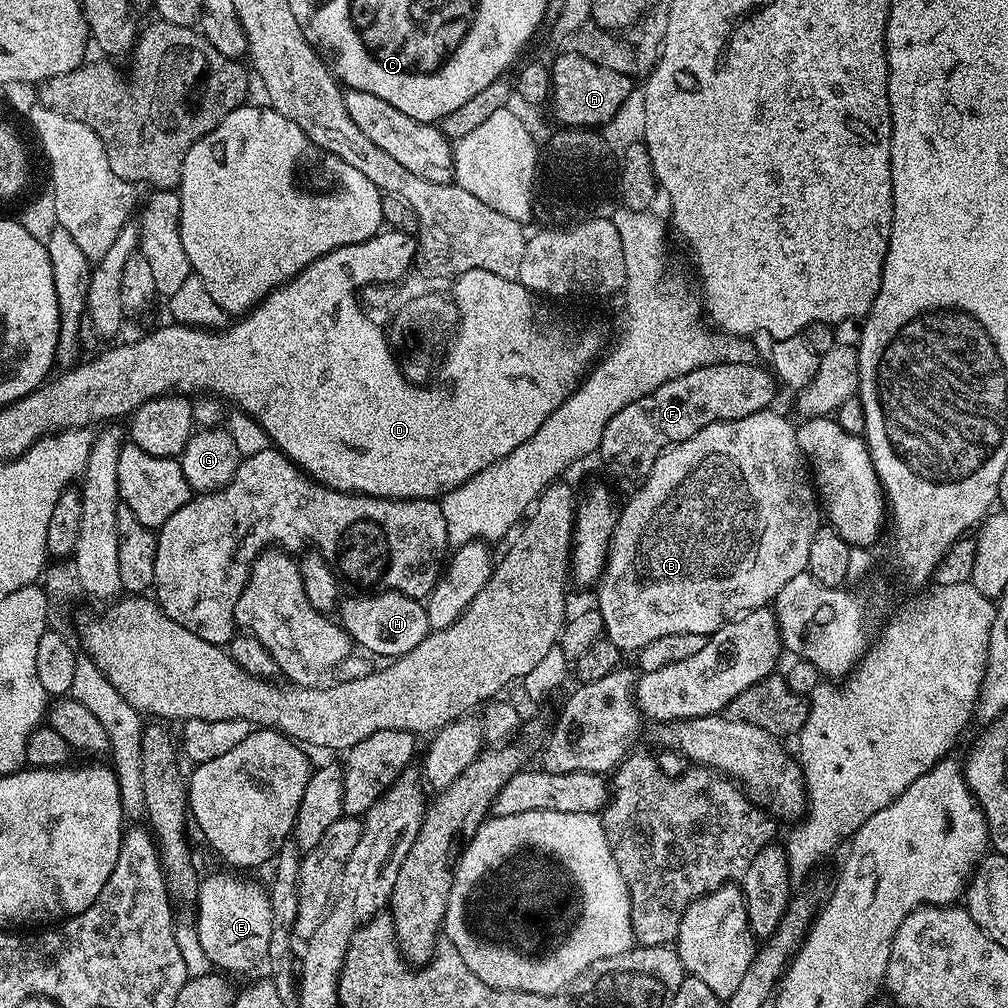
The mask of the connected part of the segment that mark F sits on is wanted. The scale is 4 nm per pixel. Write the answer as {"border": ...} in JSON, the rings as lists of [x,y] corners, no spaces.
{"border":[[[753,362],[702,366],[658,386],[658,390],[646,394],[646,398],[622,406],[622,410],[606,422],[598,449],[598,457],[612,475],[611,483],[616,483],[624,494],[634,493],[646,482],[650,470],[654,470],[656,459],[673,444],[686,442],[686,438],[714,422],[746,418],[746,414],[771,409],[778,380],[767,367],[758,365]]]}

